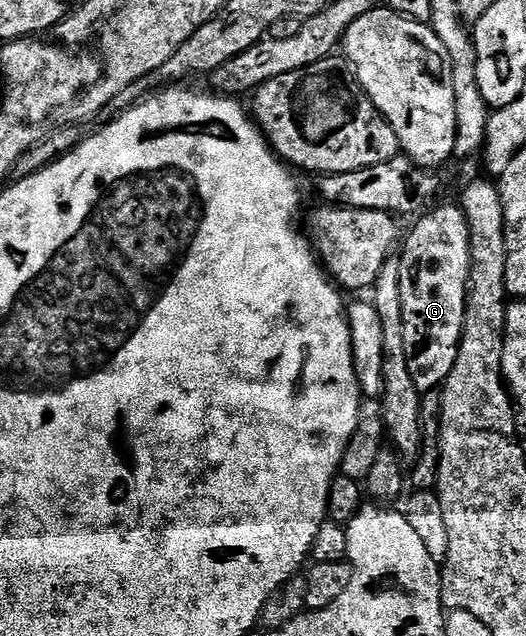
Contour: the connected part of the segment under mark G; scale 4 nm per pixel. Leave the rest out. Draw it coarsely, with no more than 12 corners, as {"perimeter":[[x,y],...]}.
{"perimeter":[[460,206],[426,210],[399,251],[415,389],[455,369],[471,273]]}

